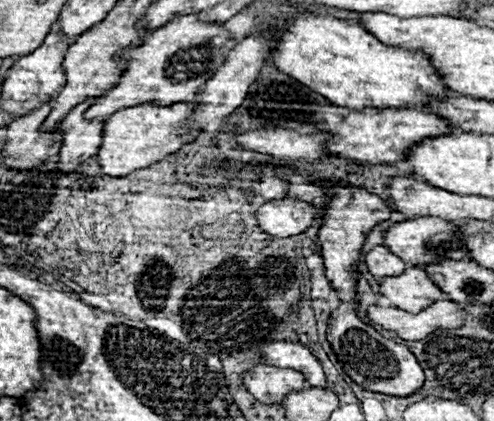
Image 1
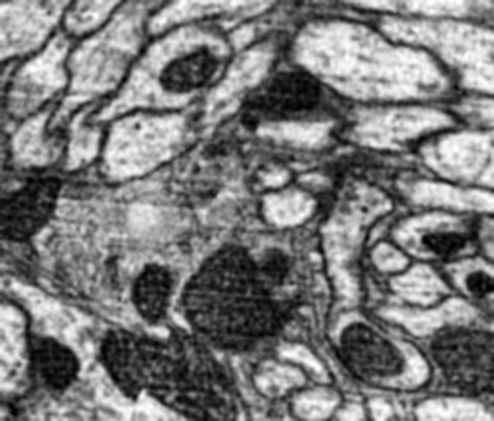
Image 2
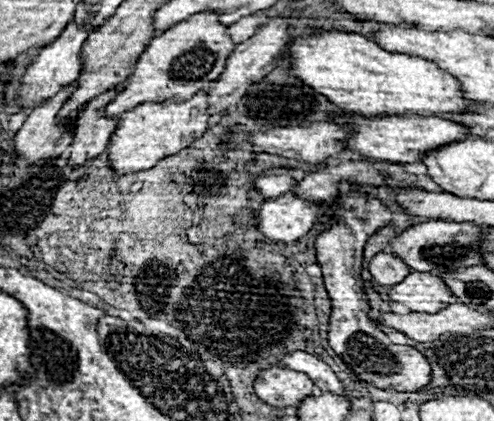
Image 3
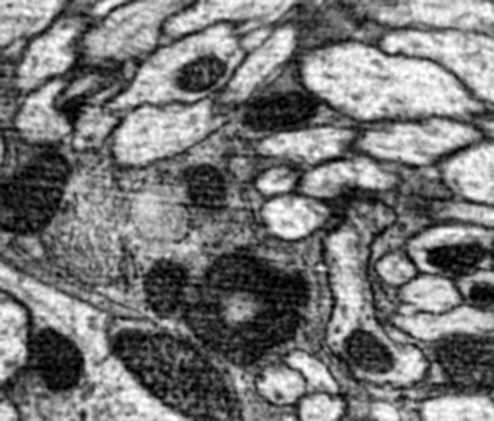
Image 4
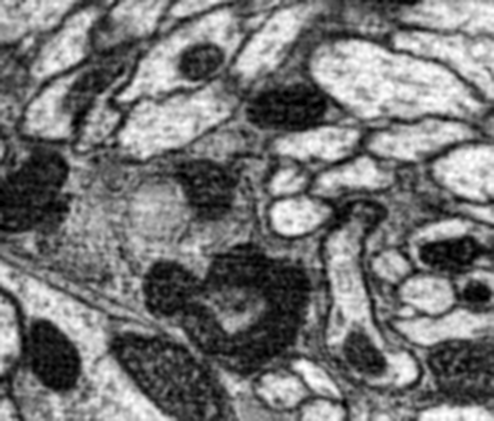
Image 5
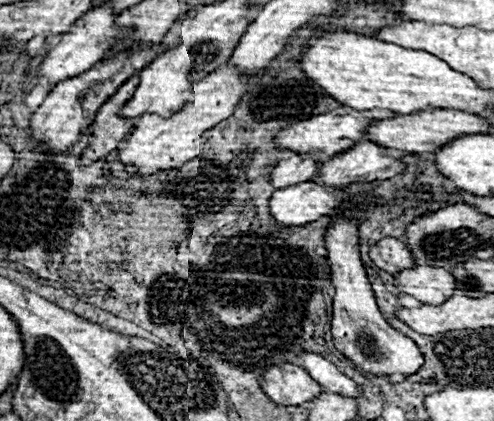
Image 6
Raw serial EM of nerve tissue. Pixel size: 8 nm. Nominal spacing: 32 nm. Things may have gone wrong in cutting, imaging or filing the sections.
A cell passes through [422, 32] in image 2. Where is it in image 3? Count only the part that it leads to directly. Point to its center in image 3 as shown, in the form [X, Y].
[487, 69]

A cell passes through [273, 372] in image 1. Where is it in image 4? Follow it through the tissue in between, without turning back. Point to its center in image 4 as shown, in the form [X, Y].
[280, 384]

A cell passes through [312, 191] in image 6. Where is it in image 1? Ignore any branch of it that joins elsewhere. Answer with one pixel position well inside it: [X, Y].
[284, 219]

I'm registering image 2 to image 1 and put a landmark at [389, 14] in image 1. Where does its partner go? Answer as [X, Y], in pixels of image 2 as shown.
[394, 14]

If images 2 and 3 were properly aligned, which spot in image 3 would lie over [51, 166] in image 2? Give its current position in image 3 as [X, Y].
[54, 162]

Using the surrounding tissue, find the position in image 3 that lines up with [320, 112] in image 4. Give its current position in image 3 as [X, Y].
[322, 108]

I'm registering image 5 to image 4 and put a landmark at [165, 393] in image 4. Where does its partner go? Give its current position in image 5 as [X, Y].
[159, 397]

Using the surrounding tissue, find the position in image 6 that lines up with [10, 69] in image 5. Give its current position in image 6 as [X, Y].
[14, 77]

